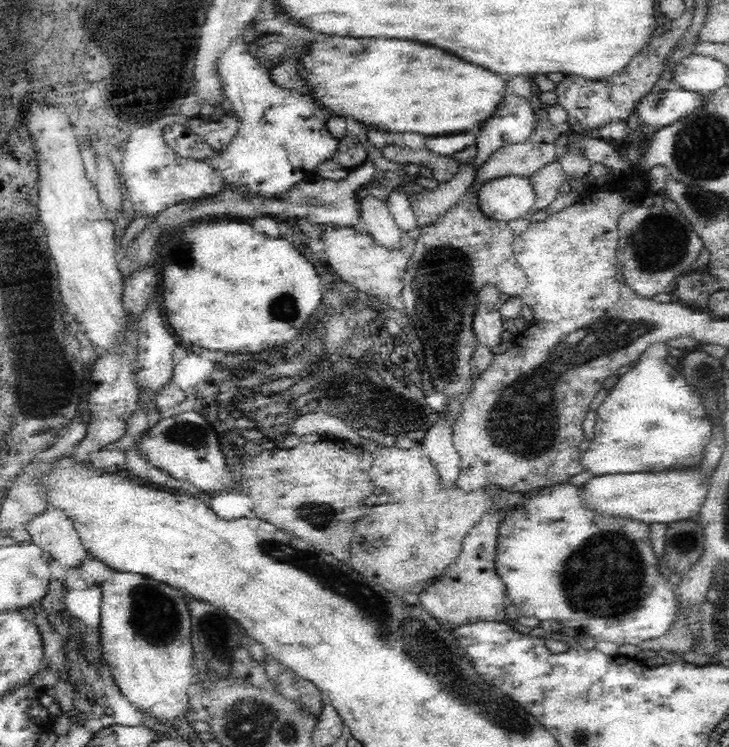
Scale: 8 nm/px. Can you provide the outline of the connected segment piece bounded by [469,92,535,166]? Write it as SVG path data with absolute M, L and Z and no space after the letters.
M504 92L493 110L482 124L469 130L475 136L478 166L499 146L524 140L535 123L528 99L512 93Z

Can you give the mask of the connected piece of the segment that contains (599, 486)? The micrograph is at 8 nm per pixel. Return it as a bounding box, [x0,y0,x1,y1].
[580,468,708,524]

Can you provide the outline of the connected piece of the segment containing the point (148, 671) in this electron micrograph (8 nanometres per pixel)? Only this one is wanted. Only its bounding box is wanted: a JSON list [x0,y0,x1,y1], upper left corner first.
[99,570,197,720]

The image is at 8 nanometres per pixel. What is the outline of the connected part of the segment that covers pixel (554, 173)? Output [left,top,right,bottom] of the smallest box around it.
[530,158,564,210]

